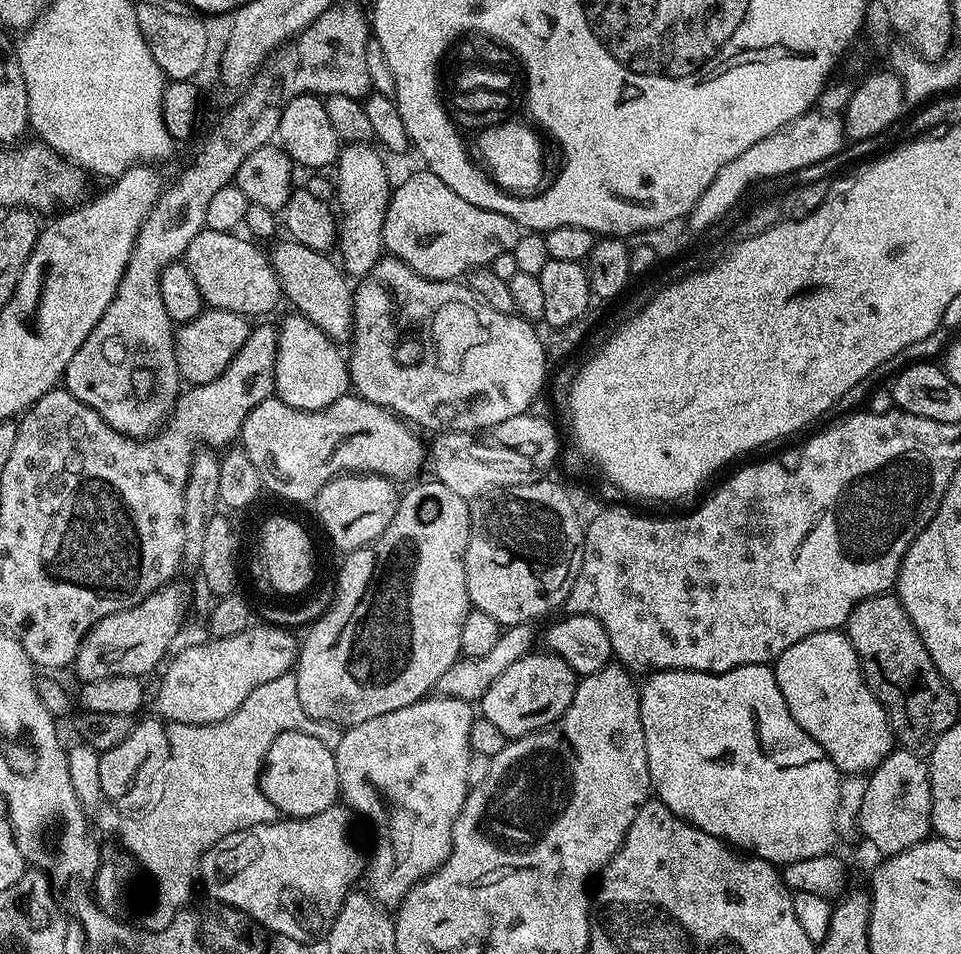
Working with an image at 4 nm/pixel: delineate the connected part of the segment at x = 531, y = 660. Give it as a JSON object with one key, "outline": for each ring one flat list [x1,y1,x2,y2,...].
{"outline":[[547,651,538,652,510,665,478,702,479,711,494,722,506,738,528,736,553,724,570,706,576,693,577,672,560,656]]}

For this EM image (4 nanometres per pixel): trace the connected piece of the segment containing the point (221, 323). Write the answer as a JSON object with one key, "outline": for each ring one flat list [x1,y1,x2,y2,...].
{"outline":[[208,308,198,314,190,322,179,325,175,329,176,338,176,365,180,371,181,381,190,382,195,386,214,382,230,366,234,354,242,350,250,331,249,317,239,316,230,310]]}

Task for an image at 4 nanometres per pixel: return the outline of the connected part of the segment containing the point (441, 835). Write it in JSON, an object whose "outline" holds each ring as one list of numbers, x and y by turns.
{"outline":[[436,695,402,710,351,725,335,750,338,774,342,777,343,803,352,810,380,807,376,845,372,848,372,857,369,855,366,860,366,888,381,906,399,905,415,884,448,861,452,852,452,827,470,791,468,767,474,755,470,746,473,705,456,696]]}

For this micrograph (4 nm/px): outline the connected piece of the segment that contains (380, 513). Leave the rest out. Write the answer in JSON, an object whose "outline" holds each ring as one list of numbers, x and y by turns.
{"outline":[[345,474,322,486,314,507,329,538,343,550,363,548,379,538,396,513,398,492,392,488,393,481,371,474]]}

